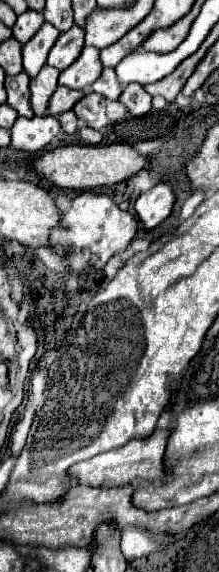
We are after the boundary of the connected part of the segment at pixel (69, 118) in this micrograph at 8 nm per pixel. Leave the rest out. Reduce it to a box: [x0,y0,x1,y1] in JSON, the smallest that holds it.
[60,110,78,134]

